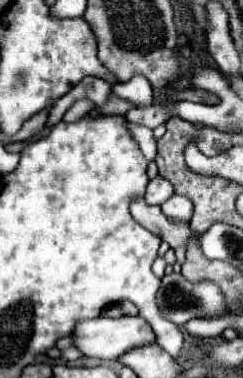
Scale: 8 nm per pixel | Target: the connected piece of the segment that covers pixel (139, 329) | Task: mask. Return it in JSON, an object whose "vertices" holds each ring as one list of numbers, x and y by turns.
{"vertices":[[97,317,97,319,83,319,81,323,77,323,77,327,73,327,73,345,75,345,75,349,79,349,79,353,83,357,117,359,125,351,129,351,129,349,133,349,137,345,153,343,153,341,155,341,155,333,149,327,149,323,143,321,141,317,119,317,119,319]]}

